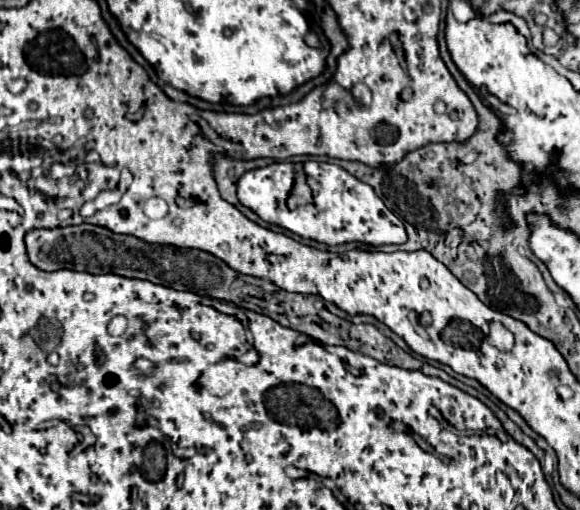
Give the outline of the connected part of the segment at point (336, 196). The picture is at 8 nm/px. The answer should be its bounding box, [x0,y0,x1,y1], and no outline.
[237,161,407,245]

